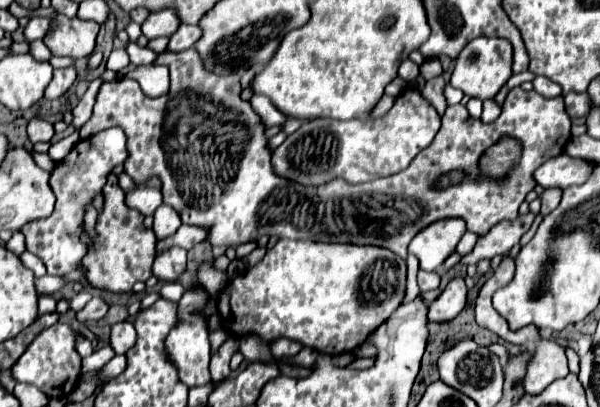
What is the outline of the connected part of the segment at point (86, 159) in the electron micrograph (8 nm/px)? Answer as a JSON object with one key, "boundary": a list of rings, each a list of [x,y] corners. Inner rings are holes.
{"boundary":[[[109,127],[89,139],[79,141],[63,161],[55,163],[51,171],[51,187],[57,197],[55,211],[49,217],[29,221],[19,229],[25,235],[27,251],[43,259],[49,275],[67,275],[69,271],[81,267],[81,261],[89,251],[81,239],[85,231],[85,209],[93,203],[95,195],[103,193],[107,175],[113,171],[113,167],[123,165],[127,157],[129,149],[125,131],[121,127]]]}

